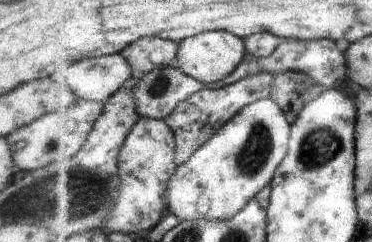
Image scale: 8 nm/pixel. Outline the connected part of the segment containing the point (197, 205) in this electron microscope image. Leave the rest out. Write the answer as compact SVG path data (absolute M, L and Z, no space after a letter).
M273 97L248 105L186 164L178 166L167 191L169 213L182 220L230 220L268 185L290 152L292 123Z

